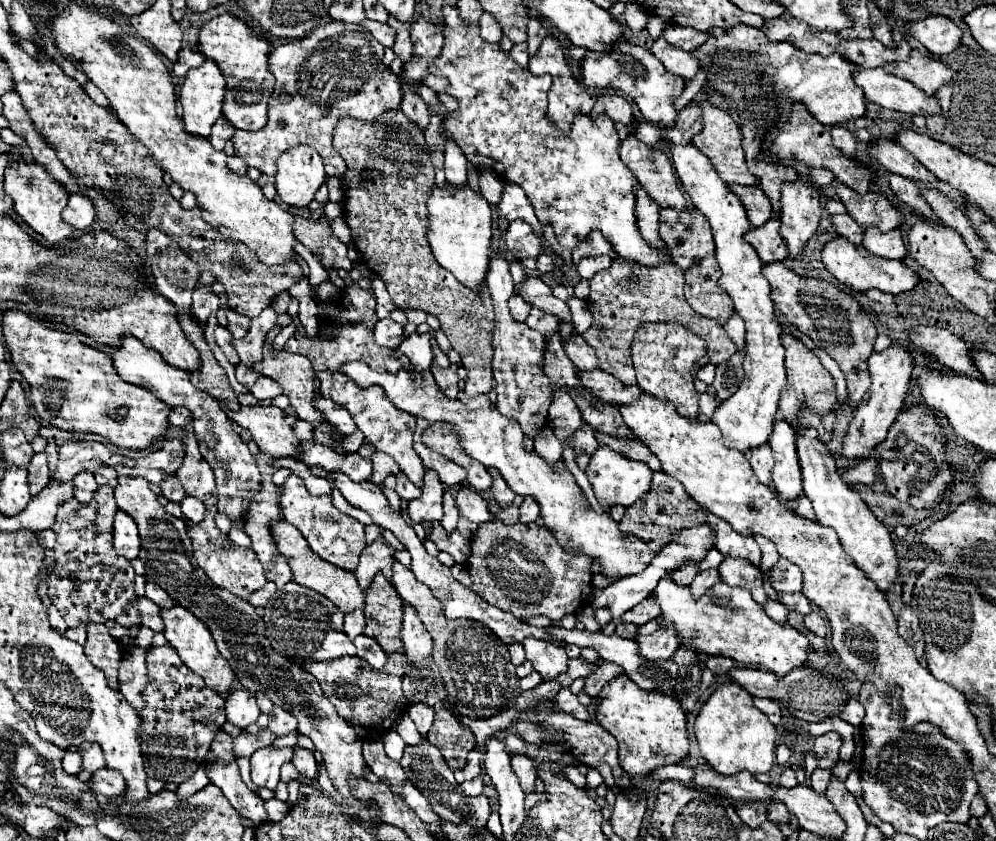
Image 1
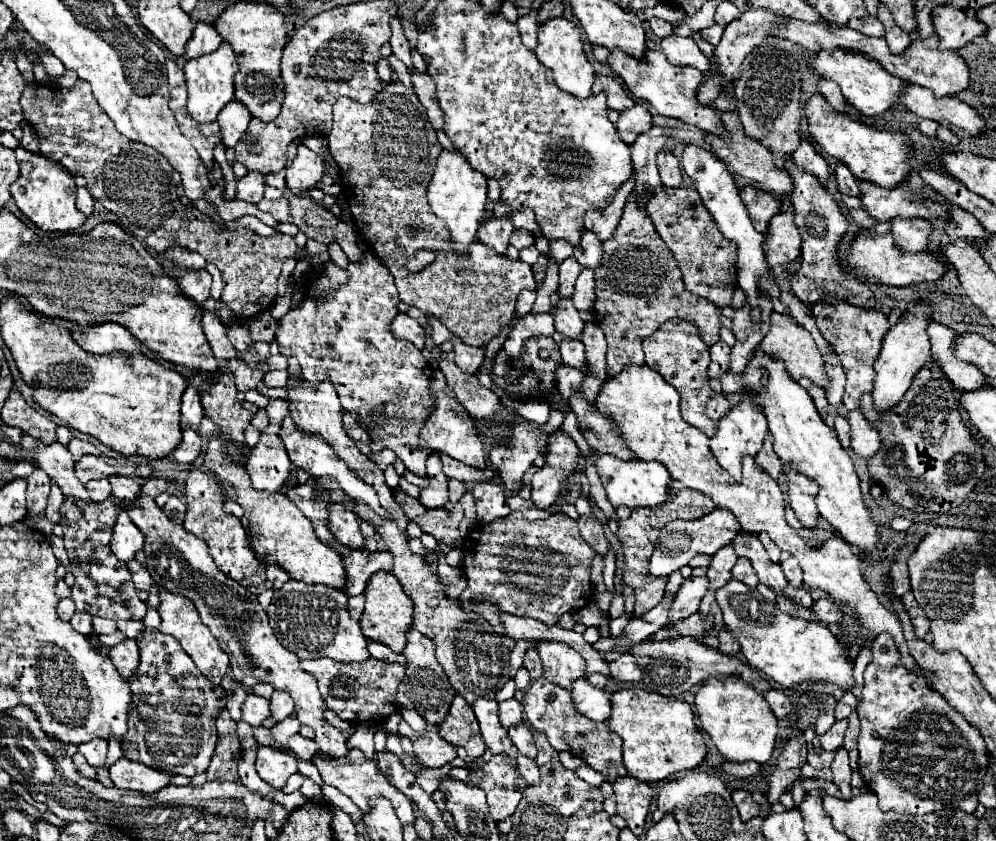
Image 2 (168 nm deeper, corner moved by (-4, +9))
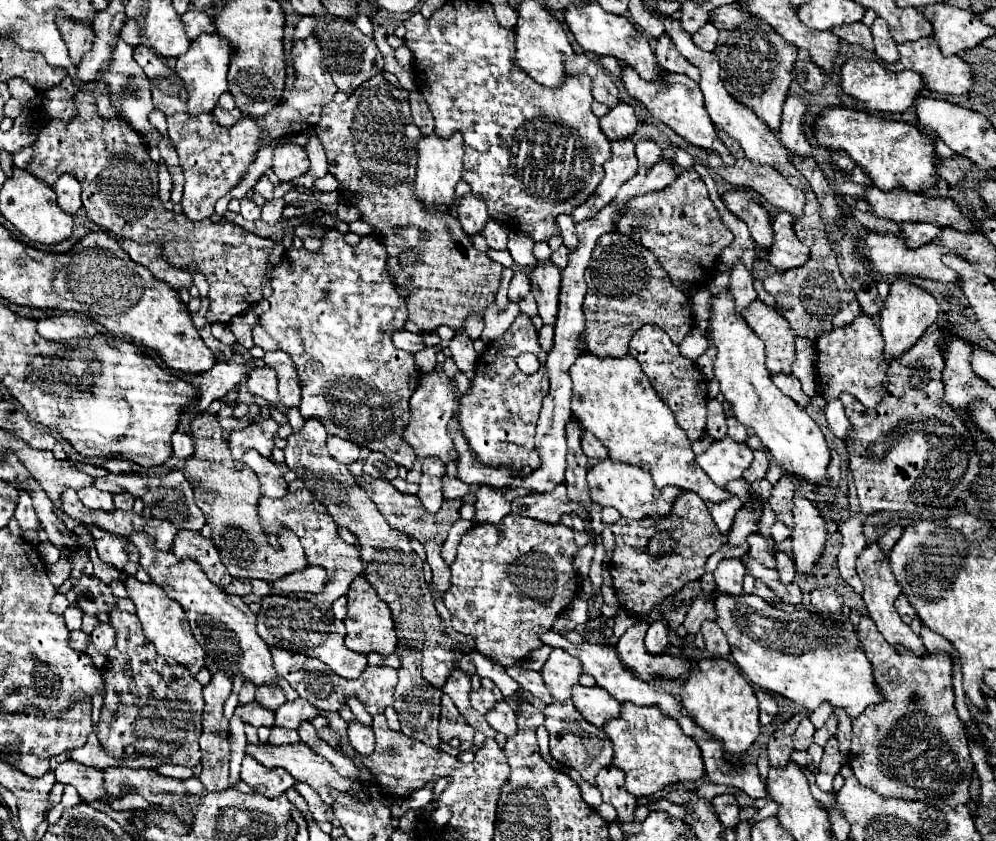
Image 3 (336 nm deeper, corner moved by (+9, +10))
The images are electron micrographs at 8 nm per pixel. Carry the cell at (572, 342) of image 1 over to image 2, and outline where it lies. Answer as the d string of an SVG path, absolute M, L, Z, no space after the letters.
M566 300L558 306L558 310L554 312L554 320L556 320L556 330L564 336L564 338L572 338L572 340L580 340L582 332L584 332L584 320L580 318L578 310L574 308L572 300Z

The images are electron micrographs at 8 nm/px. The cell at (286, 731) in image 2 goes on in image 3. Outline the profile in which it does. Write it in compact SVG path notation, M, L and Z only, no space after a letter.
M295 699L295 701L287 701L285 705L281 705L275 711L275 725L281 725L287 729L297 729L297 725L301 725L301 721L311 721L319 715L321 715L321 711L315 705L311 705L305 699Z

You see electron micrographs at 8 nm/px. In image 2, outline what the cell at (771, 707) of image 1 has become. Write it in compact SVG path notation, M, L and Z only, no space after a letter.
M770 690L770 692L764 694L764 698L766 698L766 702L770 704L770 708L774 710L776 718L784 718L784 716L790 712L790 700L786 698L784 692L780 692L780 690Z

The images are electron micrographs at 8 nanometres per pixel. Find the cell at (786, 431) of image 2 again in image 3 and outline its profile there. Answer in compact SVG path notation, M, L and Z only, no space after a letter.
M729 289L711 295L709 299L709 341L715 345L717 355L713 359L715 379L721 383L721 393L733 405L735 419L751 427L755 435L763 441L775 461L785 469L785 473L803 475L803 479L817 487L827 479L827 465L831 461L827 441L815 421L787 395L783 395L771 381L765 367L763 341L749 329L745 319L737 315L735 301Z

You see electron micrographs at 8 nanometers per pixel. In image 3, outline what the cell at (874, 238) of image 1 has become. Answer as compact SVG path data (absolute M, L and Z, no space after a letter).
M905 223L901 225L901 229L903 229L903 239L909 247L927 245L941 233L941 229L931 223Z

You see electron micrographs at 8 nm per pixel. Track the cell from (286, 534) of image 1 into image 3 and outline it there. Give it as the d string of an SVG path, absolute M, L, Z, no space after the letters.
M197 415L191 423L191 435L195 443L195 453L185 461L185 477L193 487L195 503L203 511L207 525L211 527L211 541L219 551L227 573L241 581L263 579L273 583L293 571L307 567L301 543L293 533L281 537L283 549L269 549L261 525L257 525L257 501L261 497L261 483L257 475L243 463L235 461L227 439L221 437L221 425L217 415Z

